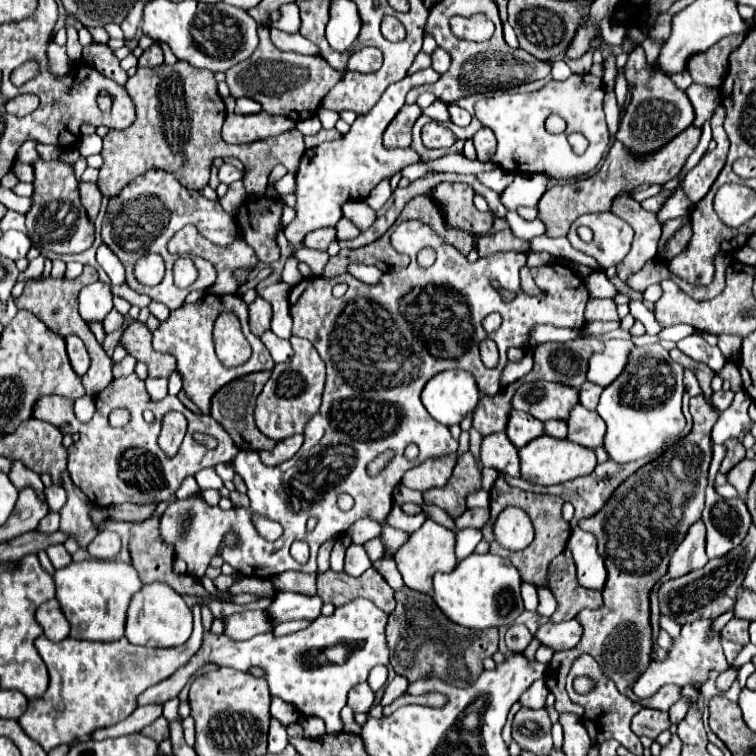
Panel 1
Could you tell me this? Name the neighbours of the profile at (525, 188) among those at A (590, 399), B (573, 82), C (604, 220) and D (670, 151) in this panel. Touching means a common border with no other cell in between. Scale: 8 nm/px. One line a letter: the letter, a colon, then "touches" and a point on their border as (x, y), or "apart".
A: apart
B: touches (534, 173)
C: apart
D: touches (541, 197)

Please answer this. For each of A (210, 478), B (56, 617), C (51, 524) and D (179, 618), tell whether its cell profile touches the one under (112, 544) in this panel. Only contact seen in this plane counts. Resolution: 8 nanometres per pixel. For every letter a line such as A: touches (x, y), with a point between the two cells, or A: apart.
A: apart
B: apart
C: apart
D: apart

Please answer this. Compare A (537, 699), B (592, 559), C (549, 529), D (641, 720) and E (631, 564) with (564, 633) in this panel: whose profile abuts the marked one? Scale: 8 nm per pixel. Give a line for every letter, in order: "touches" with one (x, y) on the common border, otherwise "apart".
A: apart
B: apart
C: apart
D: apart
E: touches (578, 640)

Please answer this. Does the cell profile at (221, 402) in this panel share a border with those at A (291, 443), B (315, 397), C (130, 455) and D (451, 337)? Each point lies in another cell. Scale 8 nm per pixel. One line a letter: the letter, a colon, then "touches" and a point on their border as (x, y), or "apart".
A: touches (269, 450)
B: touches (254, 412)
C: touches (226, 431)
D: touches (250, 449)

